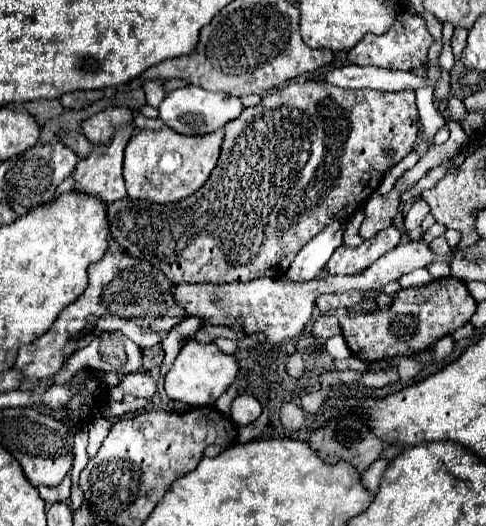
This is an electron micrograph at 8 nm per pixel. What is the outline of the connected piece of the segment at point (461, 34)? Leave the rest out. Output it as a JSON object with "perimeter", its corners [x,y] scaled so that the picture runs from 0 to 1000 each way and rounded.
{"perimeter":[[[940,51],[940,55],[936,55],[936,63],[932,63],[928,86],[932,86],[932,105],[936,105],[936,116],[944,116],[949,97],[953,97],[953,89],[957,89],[957,82],[961,82],[961,63],[965,63],[965,55],[957,55],[957,51]]]}

